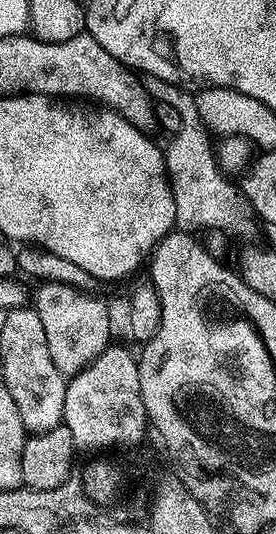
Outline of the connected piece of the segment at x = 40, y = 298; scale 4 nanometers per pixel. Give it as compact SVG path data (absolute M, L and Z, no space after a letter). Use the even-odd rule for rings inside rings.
M47 281L37 286L38 294L33 294L32 308L40 315L40 324L48 339L48 352L52 354L52 363L69 379L79 373L88 363L92 363L111 344L110 309L98 297L86 293L85 288L65 285L56 281Z

